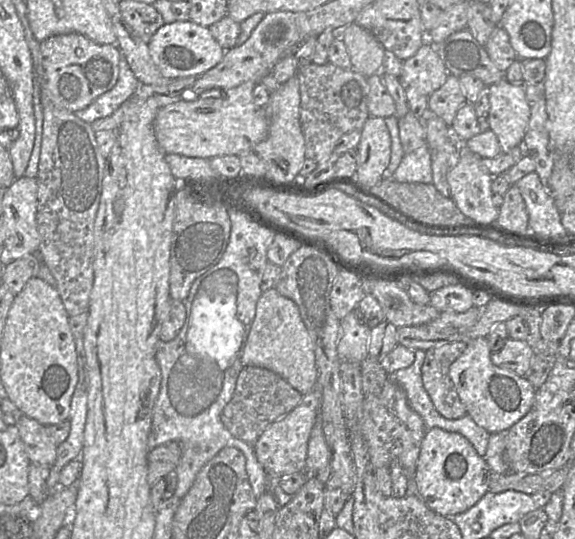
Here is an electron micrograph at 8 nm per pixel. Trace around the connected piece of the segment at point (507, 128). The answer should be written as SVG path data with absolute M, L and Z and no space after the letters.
M506 79L487 86L489 95L489 129L497 136L502 152L507 153L522 145L530 119L530 103L526 99L524 86L513 85Z

